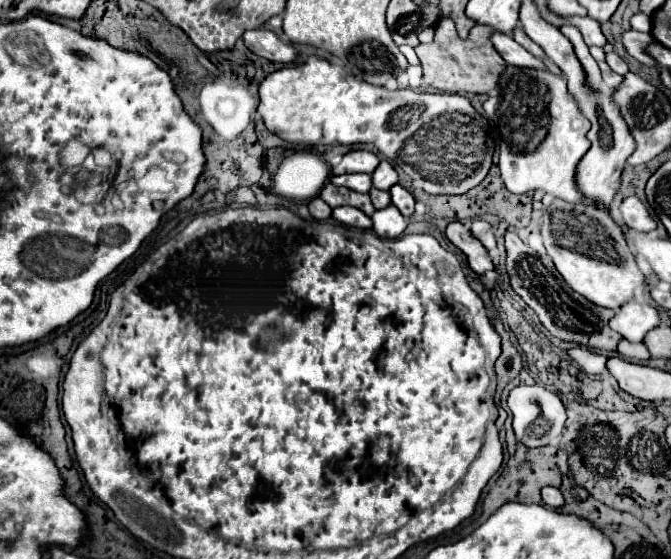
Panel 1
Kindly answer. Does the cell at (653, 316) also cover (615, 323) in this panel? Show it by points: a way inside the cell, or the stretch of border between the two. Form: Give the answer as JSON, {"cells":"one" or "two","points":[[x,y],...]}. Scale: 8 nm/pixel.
{"cells":"one","points":[[634,316]]}

